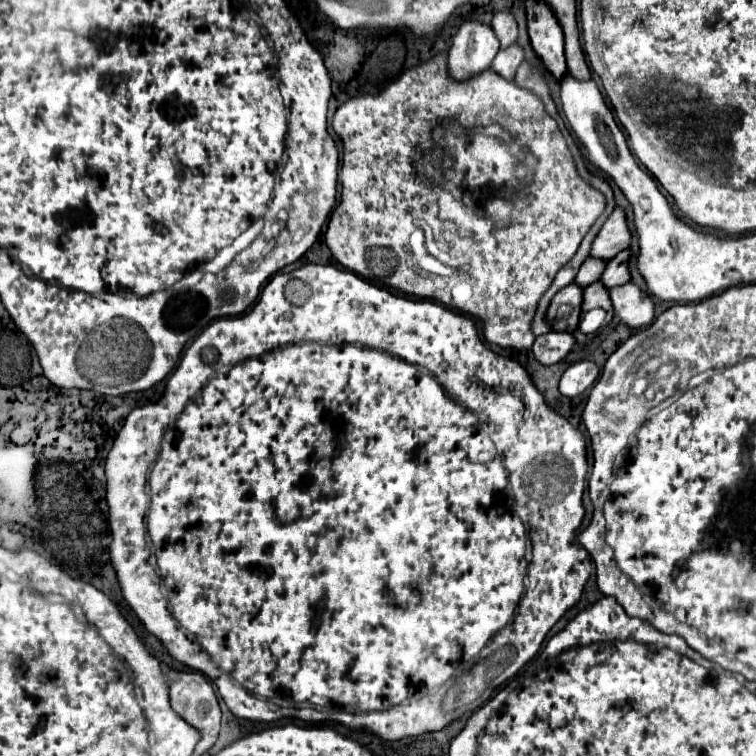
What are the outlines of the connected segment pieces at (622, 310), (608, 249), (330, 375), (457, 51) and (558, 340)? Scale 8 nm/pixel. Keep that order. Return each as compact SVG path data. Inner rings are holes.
M626 283L626 285L614 287L610 291L610 297L612 297L616 315L620 315L620 319L626 325L638 329L638 327L652 323L654 303L652 303L650 295L646 295L638 285Z
M616 207L614 213L604 223L602 231L596 235L590 255L600 259L612 259L620 251L624 251L630 245L630 241L632 241L632 231L626 219L626 211Z
M308 263L308 265L304 265L304 267L300 267L300 269L298 269L298 273L300 273L300 275L298 275L298 277L294 277L294 275L290 275L290 273L278 273L278 275L274 275L274 277L272 277L272 279L270 279L270 281L268 281L268 283L266 283L266 287L264 287L264 289L262 289L262 295L260 295L260 299L258 299L258 303L256 303L256 305L254 305L254 307L252 307L252 309L250 309L250 311L248 311L248 313L244 313L244 315L240 315L240 317L226 317L226 319L218 319L218 321L214 321L214 323L212 323L212 325L208 325L208 327L206 327L206 329L204 329L204 331L202 331L202 333L200 333L200 335L198 335L198 337L196 337L196 339L194 339L194 341L192 341L192 345L190 345L190 347L188 347L188 349L186 349L186 353L184 353L184 357L182 357L182 361L180 361L180 365L178 365L178 367L176 367L176 371L174 371L174 373L172 373L172 375L170 375L170 379L168 379L168 383L166 383L166 389L164 389L164 395L162 395L162 397L160 397L160 399L158 399L158 401L156 401L156 403L150 403L150 405L144 405L144 407L138 407L138 409L134 409L134 411L132 411L132 413L130 413L130 415L128 415L128 417L126 417L126 421L124 421L124 425L122 425L122 429L120 429L120 433L118 433L118 435L116 435L116 439L114 439L114 445L112 445L112 449L110 449L110 453L108 453L108 459L106 459L106 503L108 503L108 513L110 513L110 529L112 529L112 543L110 543L110 561L112 561L112 565L114 565L114 571L116 571L116 577L118 577L118 583L120 583L120 589L122 589L122 595L124 595L124 599L126 599L126 603L128 603L128 605L130 605L130 607L132 607L132 611L134 611L134 613L136 613L136 615L138 615L138 619L140 619L140 621L142 621L142 623L144 623L144 627L146 627L146 629L148 629L148 631L150 631L150 633L152 633L152 635L156 635L156 637L158 637L158 639L160 639L160 641L162 641L162 643L164 643L164 647L166 647L166 649L168 649L168 651L170 651L170 655L172 655L172 657L174 657L174 659L176 659L176 661L180 661L180 663L184 663L184 665L188 665L188 667L190 667L190 669L194 669L194 671L200 671L200 673L204 673L204 675L206 675L206 677L208 677L208 679L212 679L212 681L214 681L214 685L216 685L216 687L218 687L218 691L220 691L220 695L222 695L222 699L224 699L224 703L226 703L226 705L228 705L228 709L230 709L230 711L232 711L232 713L234 713L234 715L236 715L236 717L240 717L240 719L248 719L248 721L260 721L260 723L276 723L276 721L280 721L280 719L286 719L286 717L290 717L290 719L300 719L300 721L304 721L304 723L322 723L322 721L336 721L336 723L342 723L342 725L344 725L344 727L346 727L346 729L352 729L352 731L362 731L362 729L366 729L366 727L368 727L368 729L370 729L370 733L372 733L372 735L376 735L376 737L380 737L380 739L384 739L384 741L400 741L400 739L404 739L404 737L416 737L416 735L424 735L424 733L430 733L430 731L440 731L440 729L444 729L444 727L446 727L446 725L450 725L450 723L452 723L452 721L456 721L456 719L460 719L460 717L462 717L462 715L464 715L464 713L472 713L472 711L476 711L476 709L480 709L480 707L482 707L482 705L484 705L484 703L486 703L486 701L488 701L488 699L490 699L490 695L492 695L492 693L494 693L494 689L498 689L498 687L500 687L500 685L502 685L502 683L506 683L506 681L508 681L508 679L512 679L512 677L514 677L514 675L516 675L516 673L518 673L518 671L520 671L520 669L522 669L522 667L524 667L524 665L526 665L526 663L528 663L528 661L530 661L530 659L532 659L532 657L534 657L534 655L536 655L536 653L538 653L538 651L540 651L540 645L542 645L542 641L544 641L544 639L546 639L546 635L548 635L548 631L550 631L550 629L552 629L552 625L556 625L556 621L558 621L558 619L560 619L560 617L562 617L562 615L564 615L564 613L566 613L566 611L568 611L568 609L572 609L572 607L574 607L574 605L576 605L576 603L578 603L578 601L580 601L580 597L582 597L582 591L584 591L584 585L586 585L586 583L588 583L588 579L590 579L590 575L592 575L592 569L594 569L594 567L592 567L592 561L590 561L590 555L588 555L588 551L582 551L582 549L580 549L580 545L572 545L572 541L574 541L574 537L576 537L576 533L578 533L578 531L580 531L580 525L582 525L582 521L584 521L584 505L582 505L582 493L584 493L584 490L585 490L585 488L586 488L586 482L587 482L587 481L588 481L588 478L589 478L589 474L590 474L590 471L589 471L589 465L588 465L588 459L586 459L586 439L584 439L584 435L582 435L582 433L580 433L580 431L578 431L578 429L576 429L576 427L572 427L572 425L570 425L570 423L568 423L568 421L566 421L566 419L564 419L564 417L562 417L562 415L558 415L558 413L554 413L554 411L550 411L550 409L548 409L548 405L546 405L546 401L544 401L544 395L542 395L542 393L538 393L538 389L536 389L536 385L534 385L534 381L532 381L532 377L530 377L530 373L528 373L528 371L526 371L526 369L524 369L524 367L522 367L522 365L520 365L520 363L518 363L518 361L516 361L516 359L510 359L510 357L504 357L504 355L500 355L500 353L496 353L496 351L492 351L492 349L490 349L490 347L488 347L488 345L486 345L486 343L484 343L484 341L482 341L482 337L480 337L480 333L478 333L478 327L476 327L476 321L475 321L475 320L474 320L474 318L473 318L473 319L472 319L472 317L469 317L469 316L466 316L466 315L460 315L460 314L458 314L458 313L454 313L454 311L448 311L448 309L446 309L446 307L442 307L442 305L440 305L440 303L434 303L434 301L428 301L428 299L408 299L408 297L400 297L400 295L394 295L394 293L392 293L392 291L388 291L388 289L380 289L380 287L376 287L376 285L372 285L372 283L368 283L368 281L364 281L364 279L362 279L362 277L358 277L358 275L356 275L356 273L352 273L352 271L342 271L342 269L336 269L336 267L332 267L332 265L314 265L314 263ZM220 367L226 367L226 369L224 369L224 371L222 371L222 373L218 373L218 375L216 375L216 379L212 379L212 377L214 377L214 371L216 371L216 369L220 369ZM478 417L480 417L480 419L482 419L482 421L484 421L484 423L486 423L486 425L488 425L488 427L489 427L489 428L487 428L487 429L489 429L489 430L484 430L484 429L482 429L482 423L480 423L480 419L478 419ZM522 521L524 521L524 523L526 523L526 527L528 527L528 533L530 533L530 543L532 543L532 561L530 561L530 562L527 562L527 561L526 561L526 560L525 560L525 555L526 555L526 543L528 543L528 535L526 535L526 527L524 527L524 523L522 523ZM457 675L462 675L462 683L468 683L468 681L472 681L472 685L474 685L474 683L476 683L476 679L474 679L474 677L478 677L478 681L480 681L480 683L486 683L486 687L484 687L484 691L482 691L482 689L480 689L480 693L476 693L476 697L472 697L472 699L468 699L468 701L466 701L466 697L458 697L458 699L456 699L456 697L454 697L454 693L452 693L452 685L457 685L457 683L458 683L458 681L457 681ZM446 699L448 699L448 701L452 701L452 707L448 707L448 709L452 709L452 711L442 711L442 709L444 709L444 705L446 705L446 703L444 703L444 701L446 701ZM332 705L336 705L336 707L342 707L342 709L344 709L344 711L346 711L346 713L344 713L344 711L316 711L316 707L322 707L322 709L326 709L326 707L332 707Z
M466 19L454 35L448 59L450 75L456 79L468 79L488 69L498 49L500 39L496 39L490 25L482 23L480 19Z
M550 331L536 337L532 345L532 353L542 365L554 365L562 361L574 349L574 345L576 345L576 339L572 333Z

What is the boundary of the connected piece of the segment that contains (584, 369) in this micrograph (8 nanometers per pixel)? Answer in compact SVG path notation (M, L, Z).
M580 361L570 365L562 379L560 379L560 393L566 397L576 397L582 395L588 387L592 387L596 383L600 375L600 369L594 361Z

